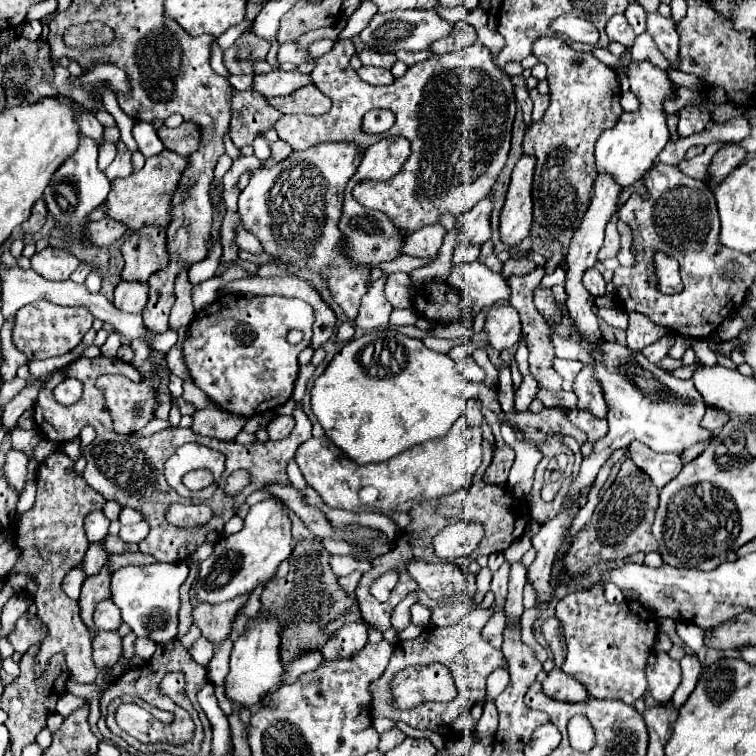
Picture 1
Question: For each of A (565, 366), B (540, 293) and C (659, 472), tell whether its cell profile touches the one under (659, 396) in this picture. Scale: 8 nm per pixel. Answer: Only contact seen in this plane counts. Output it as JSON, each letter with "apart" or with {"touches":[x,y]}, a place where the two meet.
{"A":{"touches":[570,359]},"B":{"touches":[558,311]},"C":{"touches":[653,449]}}

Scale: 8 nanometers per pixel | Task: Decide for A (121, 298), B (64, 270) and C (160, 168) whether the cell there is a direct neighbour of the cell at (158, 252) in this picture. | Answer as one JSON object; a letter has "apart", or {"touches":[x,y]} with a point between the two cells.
{"A":{"touches":[134,280]},"B":"apart","C":{"touches":[150,225]}}

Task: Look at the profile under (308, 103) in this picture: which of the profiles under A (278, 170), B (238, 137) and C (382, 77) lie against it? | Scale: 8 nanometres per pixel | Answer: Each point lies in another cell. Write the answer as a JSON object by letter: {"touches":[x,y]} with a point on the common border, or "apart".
{"A":"apart","B":{"touches":[273,107]},"C":"apart"}

